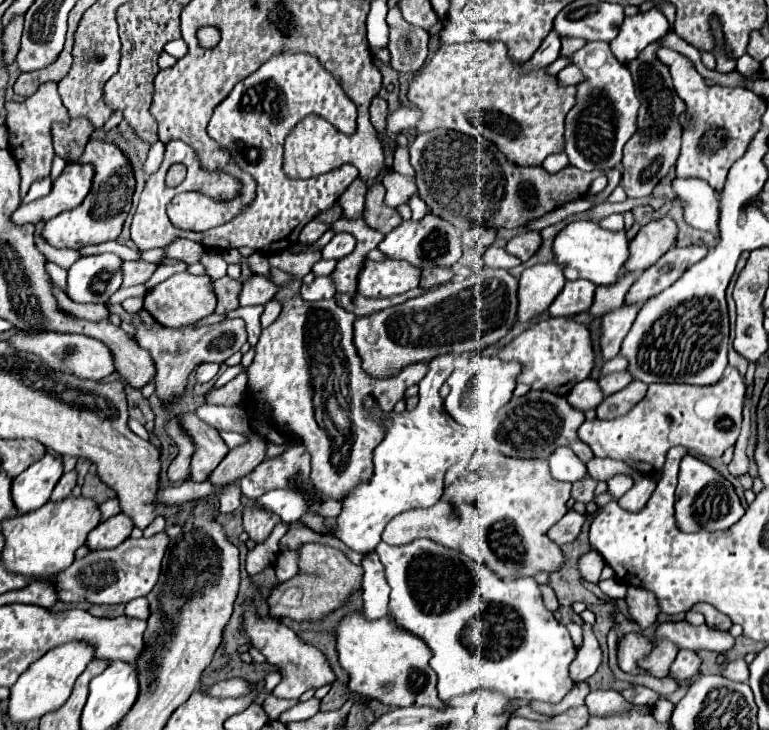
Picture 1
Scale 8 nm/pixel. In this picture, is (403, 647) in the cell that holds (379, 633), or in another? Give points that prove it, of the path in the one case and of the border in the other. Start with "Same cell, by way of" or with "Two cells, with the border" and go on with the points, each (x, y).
Same cell, by way of (394, 639)

